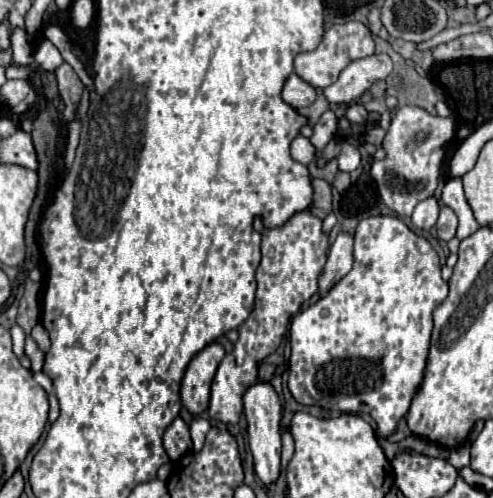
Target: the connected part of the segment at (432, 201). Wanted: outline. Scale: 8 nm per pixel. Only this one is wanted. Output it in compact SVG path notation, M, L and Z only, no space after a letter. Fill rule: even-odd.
M426 198L422 200L416 208L414 208L414 214L412 214L412 224L416 228L422 228L422 230L430 230L436 220L438 220L438 210L440 210L440 204L436 198Z

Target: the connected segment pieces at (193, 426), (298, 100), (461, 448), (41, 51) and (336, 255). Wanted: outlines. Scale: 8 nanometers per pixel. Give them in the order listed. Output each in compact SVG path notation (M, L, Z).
M194 418L190 422L190 434L192 434L192 442L194 442L194 450L200 450L204 444L204 438L210 430L210 422L204 418Z
M290 74L286 84L284 84L282 98L292 108L304 108L304 106L308 106L308 104L312 104L316 100L316 90L306 80L302 80L300 76Z
M469 442L462 443L459 446L453 448L448 458L448 461L456 468L456 470L460 470L465 466L469 466L470 460L471 456Z
M42 40L40 42L40 46L34 52L34 60L36 60L38 68L46 70L46 72L48 70L56 70L64 62L62 56L60 56L60 52L58 52L58 48L50 40Z
M340 232L328 252L328 262L320 276L320 294L322 296L328 294L330 288L350 272L352 264L354 264L354 236L348 232Z

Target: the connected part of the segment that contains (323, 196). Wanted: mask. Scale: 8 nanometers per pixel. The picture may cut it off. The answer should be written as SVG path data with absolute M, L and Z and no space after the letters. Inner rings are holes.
M314 178L312 186L314 186L314 204L312 204L310 212L314 216L318 216L320 220L324 220L328 216L328 212L332 210L332 186L320 178Z

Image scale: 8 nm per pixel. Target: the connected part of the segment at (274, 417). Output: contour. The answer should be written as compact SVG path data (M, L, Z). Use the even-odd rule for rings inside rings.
M256 382L244 392L244 414L248 420L248 446L254 458L254 470L262 482L276 482L280 476L280 448L282 448L282 428L280 414L282 402L270 382Z

